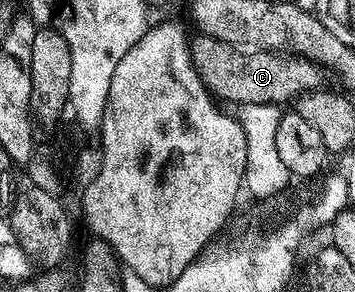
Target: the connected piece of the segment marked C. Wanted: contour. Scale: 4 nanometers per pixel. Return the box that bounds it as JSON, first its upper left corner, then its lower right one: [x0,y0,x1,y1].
[190,33,323,105]

